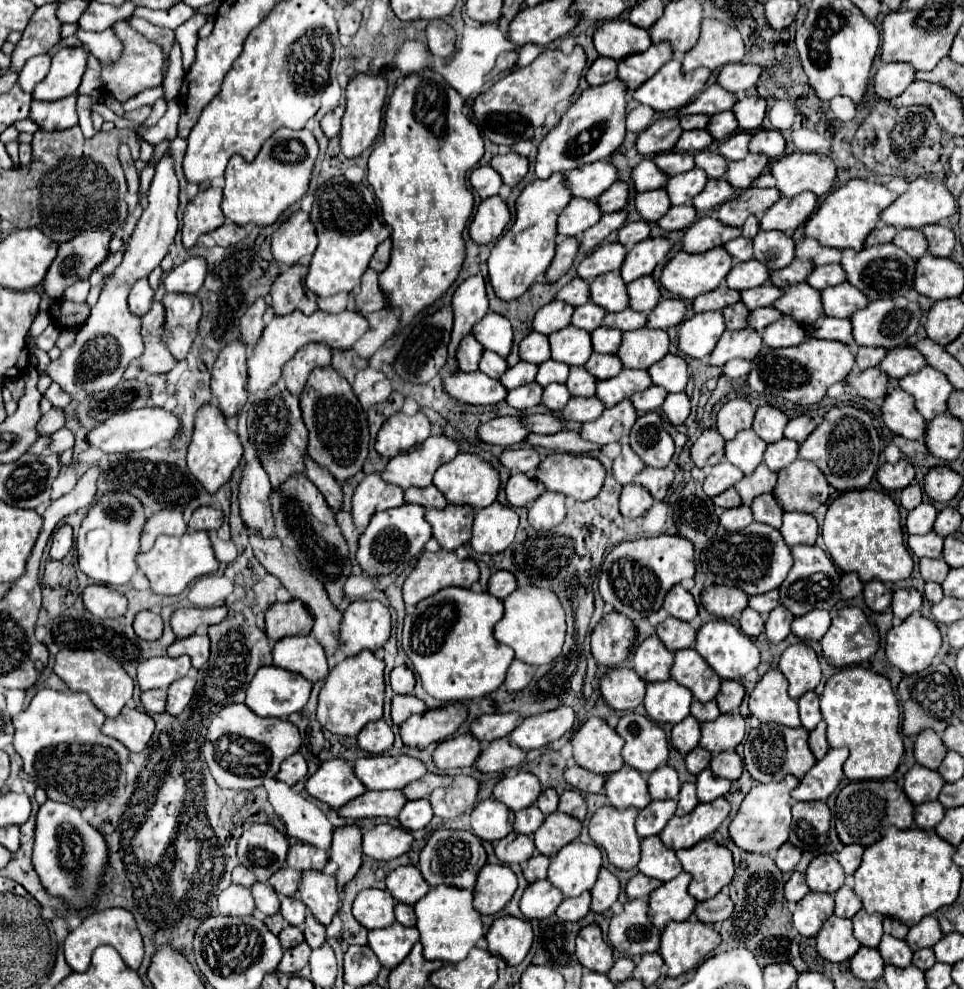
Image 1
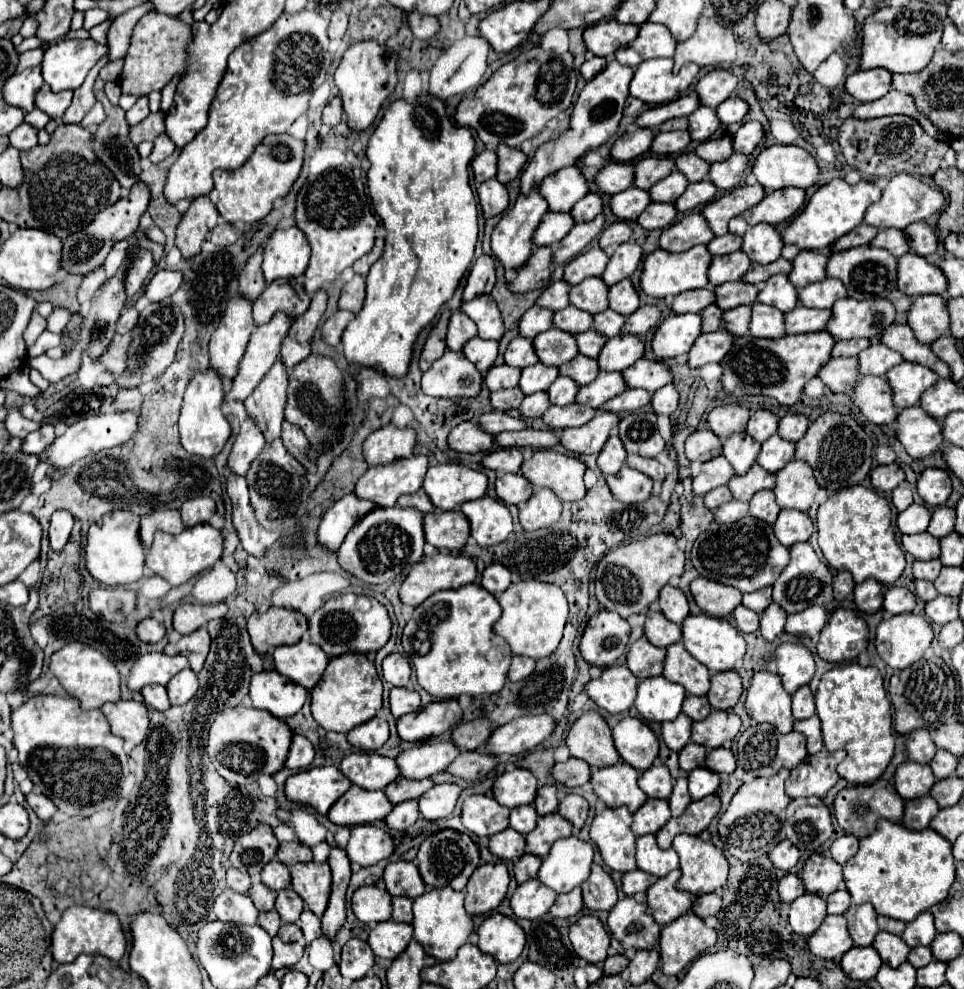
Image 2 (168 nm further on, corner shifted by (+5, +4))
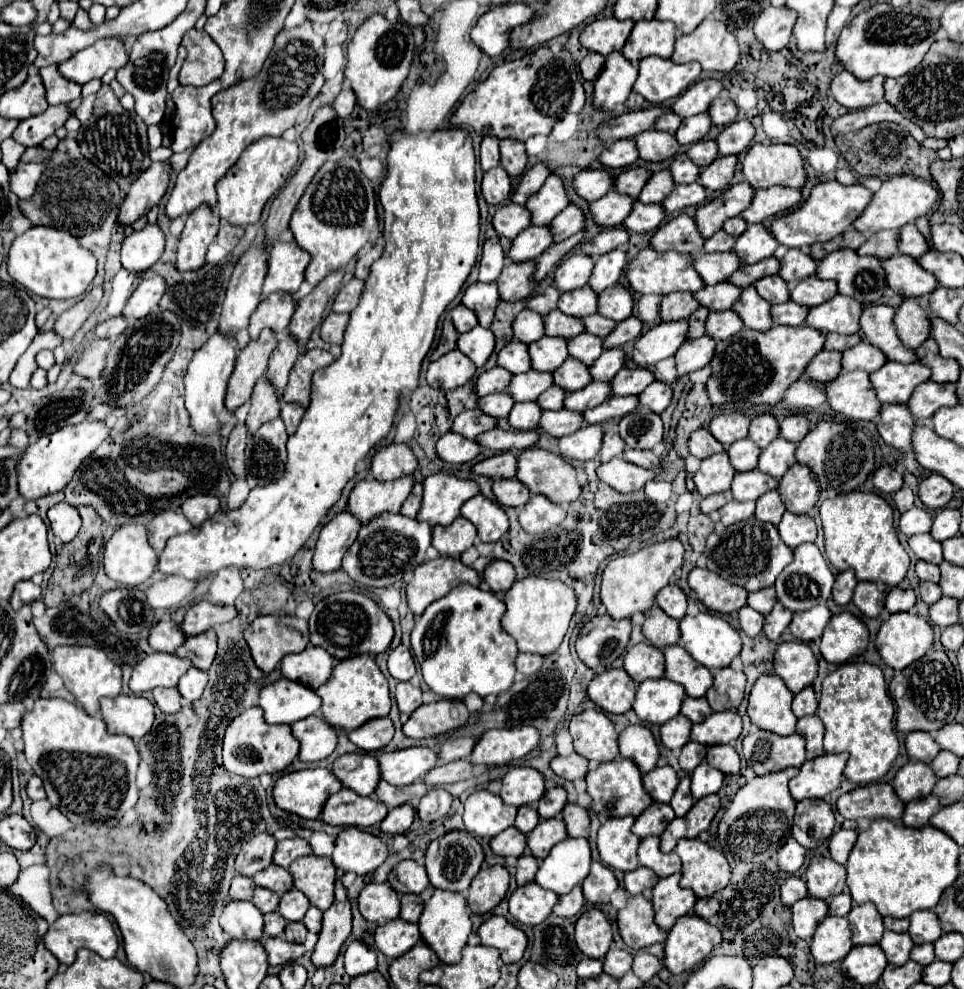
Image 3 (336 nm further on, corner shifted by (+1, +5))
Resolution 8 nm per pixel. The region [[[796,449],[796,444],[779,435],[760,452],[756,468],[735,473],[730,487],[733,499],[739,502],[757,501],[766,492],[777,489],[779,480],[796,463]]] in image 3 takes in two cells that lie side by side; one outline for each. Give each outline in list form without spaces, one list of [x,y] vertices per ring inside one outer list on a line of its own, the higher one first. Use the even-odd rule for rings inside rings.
[[[785,438],[773,440],[765,450],[760,452],[757,469],[777,480],[781,480],[785,472],[796,463],[795,450],[797,445]]]
[[[754,468],[749,472],[736,472],[730,491],[739,502],[757,501],[766,492],[777,489],[779,480]]]

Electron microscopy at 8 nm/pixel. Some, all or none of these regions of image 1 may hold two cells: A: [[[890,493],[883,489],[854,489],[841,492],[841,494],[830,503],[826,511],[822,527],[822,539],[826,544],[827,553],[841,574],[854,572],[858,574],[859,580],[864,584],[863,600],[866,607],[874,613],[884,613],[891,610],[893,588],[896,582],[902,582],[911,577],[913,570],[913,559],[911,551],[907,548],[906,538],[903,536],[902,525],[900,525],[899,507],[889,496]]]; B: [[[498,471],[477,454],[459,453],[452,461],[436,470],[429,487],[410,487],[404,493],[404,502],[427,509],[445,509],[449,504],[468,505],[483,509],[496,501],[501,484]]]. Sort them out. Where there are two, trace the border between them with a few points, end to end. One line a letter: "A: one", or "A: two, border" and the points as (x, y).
A: two, border (864, 584), (870, 580), (877, 579), (891, 585)
B: two, border (433, 483), (433, 486), (449, 503)

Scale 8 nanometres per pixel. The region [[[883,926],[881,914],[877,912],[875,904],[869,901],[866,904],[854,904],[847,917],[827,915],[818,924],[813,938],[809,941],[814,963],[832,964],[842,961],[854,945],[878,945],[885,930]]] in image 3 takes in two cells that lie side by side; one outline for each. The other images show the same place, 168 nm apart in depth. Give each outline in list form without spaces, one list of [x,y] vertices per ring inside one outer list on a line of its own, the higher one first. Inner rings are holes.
[[[873,902],[854,904],[847,916],[853,945],[878,945],[883,937],[882,916]]]
[[[827,915],[818,924],[809,943],[814,963],[832,964],[842,961],[854,946],[847,917]]]

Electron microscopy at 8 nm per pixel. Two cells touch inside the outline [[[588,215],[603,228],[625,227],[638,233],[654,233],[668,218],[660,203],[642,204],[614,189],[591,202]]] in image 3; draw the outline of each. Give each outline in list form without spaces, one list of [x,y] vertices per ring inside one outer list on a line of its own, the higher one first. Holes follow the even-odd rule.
[[[612,189],[602,198],[589,204],[588,215],[595,224],[599,224],[603,228],[622,227],[634,201],[629,196],[621,195],[620,192]]]
[[[634,201],[629,216],[626,216],[622,227],[626,230],[638,233],[654,233],[668,216],[660,203],[642,204]]]

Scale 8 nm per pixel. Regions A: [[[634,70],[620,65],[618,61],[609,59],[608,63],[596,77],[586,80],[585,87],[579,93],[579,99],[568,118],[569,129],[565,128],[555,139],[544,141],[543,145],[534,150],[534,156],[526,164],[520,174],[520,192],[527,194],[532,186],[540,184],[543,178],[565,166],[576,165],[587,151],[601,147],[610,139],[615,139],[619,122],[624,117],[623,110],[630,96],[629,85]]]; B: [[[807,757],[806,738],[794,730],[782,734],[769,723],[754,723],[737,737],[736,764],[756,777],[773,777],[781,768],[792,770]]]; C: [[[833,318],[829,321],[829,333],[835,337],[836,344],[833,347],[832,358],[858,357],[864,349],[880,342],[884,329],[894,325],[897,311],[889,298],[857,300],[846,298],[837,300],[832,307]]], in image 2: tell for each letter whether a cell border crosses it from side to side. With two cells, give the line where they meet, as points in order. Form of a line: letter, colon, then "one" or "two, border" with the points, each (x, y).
A: one
B: one
C: two, border (836, 340), (863, 337), (872, 343)

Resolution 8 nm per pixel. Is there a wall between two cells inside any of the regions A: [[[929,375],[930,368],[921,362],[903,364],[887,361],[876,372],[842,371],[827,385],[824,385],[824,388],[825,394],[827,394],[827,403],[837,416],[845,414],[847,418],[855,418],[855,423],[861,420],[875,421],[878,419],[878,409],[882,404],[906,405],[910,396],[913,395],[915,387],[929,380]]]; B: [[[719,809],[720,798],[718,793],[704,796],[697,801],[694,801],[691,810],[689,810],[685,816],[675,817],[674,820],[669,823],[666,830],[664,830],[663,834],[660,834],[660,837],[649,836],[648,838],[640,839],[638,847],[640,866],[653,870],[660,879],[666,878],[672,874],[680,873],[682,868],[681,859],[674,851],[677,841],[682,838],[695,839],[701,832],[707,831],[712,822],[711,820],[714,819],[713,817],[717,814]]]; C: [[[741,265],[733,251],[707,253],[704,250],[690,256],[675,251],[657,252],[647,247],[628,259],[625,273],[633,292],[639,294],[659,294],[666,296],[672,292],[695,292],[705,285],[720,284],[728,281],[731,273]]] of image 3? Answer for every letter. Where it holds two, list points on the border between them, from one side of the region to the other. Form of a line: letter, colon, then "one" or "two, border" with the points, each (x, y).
A: two, border (869, 373), (869, 385), (877, 400), (882, 403)
B: two, border (660, 837), (659, 848), (664, 852), (673, 851)
C: two, border (691, 256), (692, 267), (705, 284)

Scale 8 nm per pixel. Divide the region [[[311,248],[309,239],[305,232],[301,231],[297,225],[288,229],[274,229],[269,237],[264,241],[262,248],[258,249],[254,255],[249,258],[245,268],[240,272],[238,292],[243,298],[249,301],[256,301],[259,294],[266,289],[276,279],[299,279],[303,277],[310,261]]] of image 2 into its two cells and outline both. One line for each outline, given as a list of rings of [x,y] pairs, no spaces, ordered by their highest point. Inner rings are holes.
[[[297,225],[274,229],[262,246],[262,271],[267,284],[276,279],[303,277],[310,261],[311,248],[305,232]]]
[[[260,248],[249,258],[249,261],[245,264],[245,268],[240,272],[238,292],[243,298],[252,302],[257,300],[259,294],[267,286],[262,271],[262,262],[263,252],[262,248]]]

